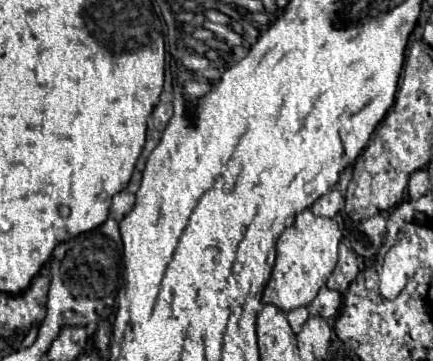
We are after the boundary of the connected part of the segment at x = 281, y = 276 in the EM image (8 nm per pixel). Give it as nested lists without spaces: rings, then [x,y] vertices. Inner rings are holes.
[[[308,209],[302,211],[276,241],[276,259],[270,279],[262,291],[262,303],[272,303],[282,311],[310,305],[338,263],[338,243],[340,231],[332,219],[318,217]]]

